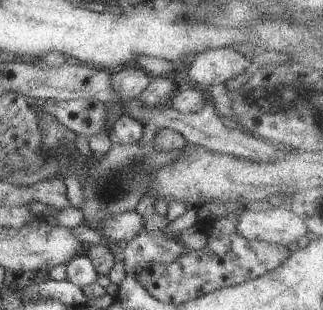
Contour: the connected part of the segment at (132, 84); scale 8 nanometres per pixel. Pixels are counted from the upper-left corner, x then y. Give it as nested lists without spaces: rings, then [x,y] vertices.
[[[138,65],[125,66],[111,72],[112,89],[118,101],[138,99],[151,80],[150,74]]]

